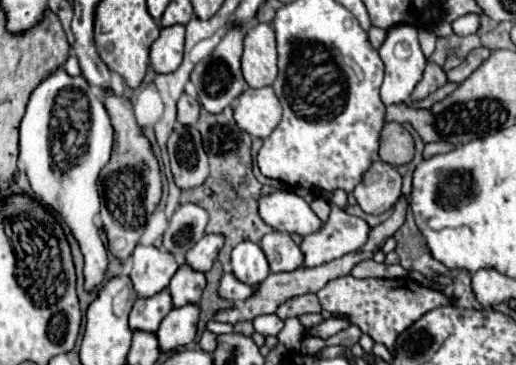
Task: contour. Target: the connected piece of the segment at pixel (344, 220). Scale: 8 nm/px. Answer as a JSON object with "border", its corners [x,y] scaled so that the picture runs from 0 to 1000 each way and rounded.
{"border":[[[640,556],[640,595],[632,616],[605,644],[593,644],[581,682],[589,688],[589,732],[616,732],[671,693],[694,688],[717,638],[717,616],[686,589],[674,589],[659,567]]]}

